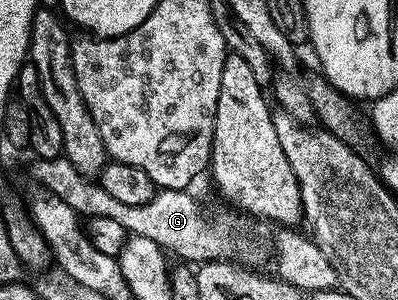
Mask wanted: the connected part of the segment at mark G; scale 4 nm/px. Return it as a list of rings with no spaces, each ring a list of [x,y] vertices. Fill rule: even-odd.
[[[65,156],[56,158],[38,158],[30,174],[38,181],[37,185],[43,190],[50,190],[64,204],[68,204],[83,219],[108,216],[108,220],[116,220],[124,224],[124,228],[136,238],[147,238],[161,246],[163,251],[171,255],[179,254],[181,261],[186,264],[201,264],[215,260],[230,260],[235,256],[234,250],[239,254],[241,261],[246,264],[254,264],[257,258],[262,258],[266,250],[257,246],[252,239],[246,238],[241,242],[234,235],[234,230],[226,222],[213,222],[202,211],[202,206],[190,195],[189,189],[163,190],[159,189],[154,198],[141,206],[140,204],[123,204],[122,201],[108,196],[104,188],[97,181],[88,180],[72,168],[72,164]]]

